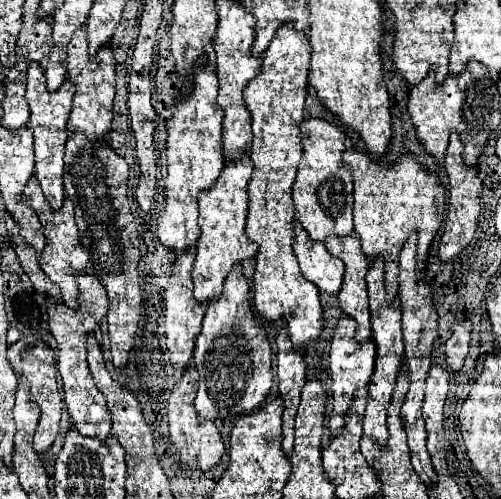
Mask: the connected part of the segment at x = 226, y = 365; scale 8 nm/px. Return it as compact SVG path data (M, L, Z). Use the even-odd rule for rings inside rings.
M234 265L234 269L228 273L224 281L224 291L222 297L216 301L208 303L202 331L196 339L194 347L194 363L200 373L198 379L198 395L196 395L196 413L200 421L216 421L216 419L230 419L230 417L240 417L244 413L254 411L262 401L268 397L270 387L272 387L272 351L270 343L266 337L266 331L260 323L258 317L252 315L250 309L250 291L248 283L242 275L242 265Z

